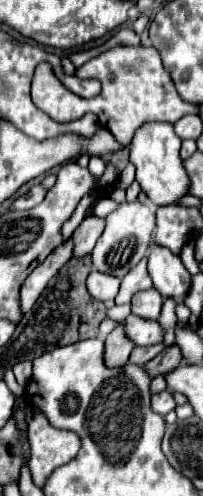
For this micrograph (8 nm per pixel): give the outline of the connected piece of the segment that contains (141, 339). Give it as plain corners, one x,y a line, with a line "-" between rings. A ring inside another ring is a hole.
128,315
124,319
124,327
134,345
156,345
164,341
164,329
158,321
146,321
144,317

